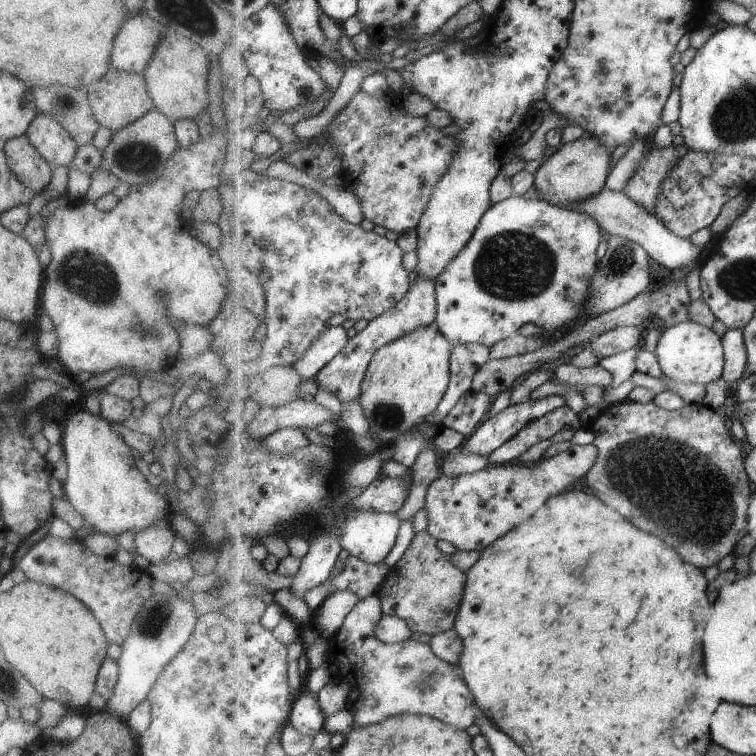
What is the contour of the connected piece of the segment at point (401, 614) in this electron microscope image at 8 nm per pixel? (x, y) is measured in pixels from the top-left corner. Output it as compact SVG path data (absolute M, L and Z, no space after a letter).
M427 529L417 533L415 541L409 546L399 563L392 567L386 584L377 594L385 615L397 616L407 622L412 632L425 633L431 637L454 629L468 581L467 573L453 565L452 556L444 554L438 548L438 542L431 534L428 534Z

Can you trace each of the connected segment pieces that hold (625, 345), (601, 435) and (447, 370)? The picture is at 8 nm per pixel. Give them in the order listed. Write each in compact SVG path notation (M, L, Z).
M619 326L592 340L590 347L600 358L611 357L641 346L641 328Z
M630 401L614 404L610 410L599 412L583 428L593 433L593 444L598 449L597 463L587 474L586 484L611 508L615 502L615 508L623 512L623 516L629 516L633 524L661 536L667 544L673 544L673 549L687 562L697 568L717 566L723 558L733 554L733 548L748 534L749 498L752 495L746 458L741 454L741 446L733 440L725 420L721 410L702 404L689 404L675 411L660 408L652 401L646 405Z
M433 324L418 327L377 350L364 377L359 405L363 406L372 432L384 444L394 444L437 410L452 382L451 358L458 347Z

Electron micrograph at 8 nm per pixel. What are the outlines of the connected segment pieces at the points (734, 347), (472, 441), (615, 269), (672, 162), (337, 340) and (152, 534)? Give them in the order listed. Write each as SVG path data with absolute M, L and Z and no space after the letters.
M729 327L722 337L726 366L722 379L727 385L734 386L747 374L748 349L744 330Z
M550 395L509 406L502 414L485 419L478 430L468 438L463 449L479 455L494 454L533 420L566 405L568 403L563 396Z
M618 235L611 236L607 244L608 250L600 260L598 271L592 280L592 294L588 295L588 300L584 305L586 318L582 319L581 324L593 316L597 317L601 313L624 306L634 297L651 288L651 270L649 268L651 268L652 257L649 252L646 252L641 244Z
M675 146L653 148L639 162L636 174L622 191L632 202L644 210L653 212L658 208L660 191L670 173L680 164Z
M336 325L324 331L293 366L303 379L315 379L349 343L347 330Z
M168 524L164 528L152 525L142 529L133 540L135 554L141 555L149 564L159 564L169 555L174 536Z

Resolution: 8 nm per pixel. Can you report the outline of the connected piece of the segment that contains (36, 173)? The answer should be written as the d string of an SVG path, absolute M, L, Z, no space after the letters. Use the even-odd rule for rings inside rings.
M25 134L1 144L9 171L34 195L43 191L52 175L50 165L38 155Z

